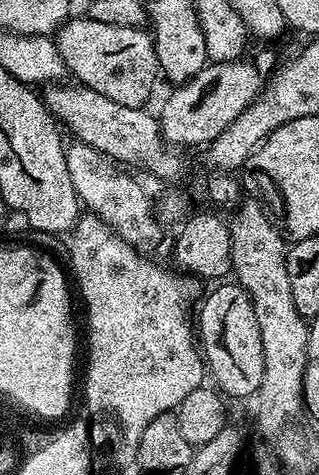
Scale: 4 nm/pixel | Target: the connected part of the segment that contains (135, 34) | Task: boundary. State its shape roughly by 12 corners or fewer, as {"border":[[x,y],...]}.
{"border":[[69,18],[55,36],[77,84],[145,106],[156,42],[144,27]]}

